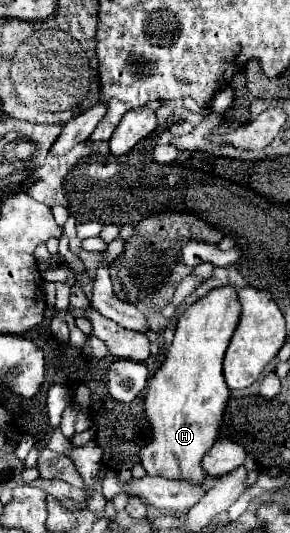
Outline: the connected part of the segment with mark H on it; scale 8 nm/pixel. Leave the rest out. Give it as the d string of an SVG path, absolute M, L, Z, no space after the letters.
M233 284L213 288L179 316L175 338L165 352L165 362L151 376L147 388L145 412L153 428L151 442L141 450L141 464L147 474L195 482L203 480L201 458L217 440L229 400L221 364L239 316L241 304Z

